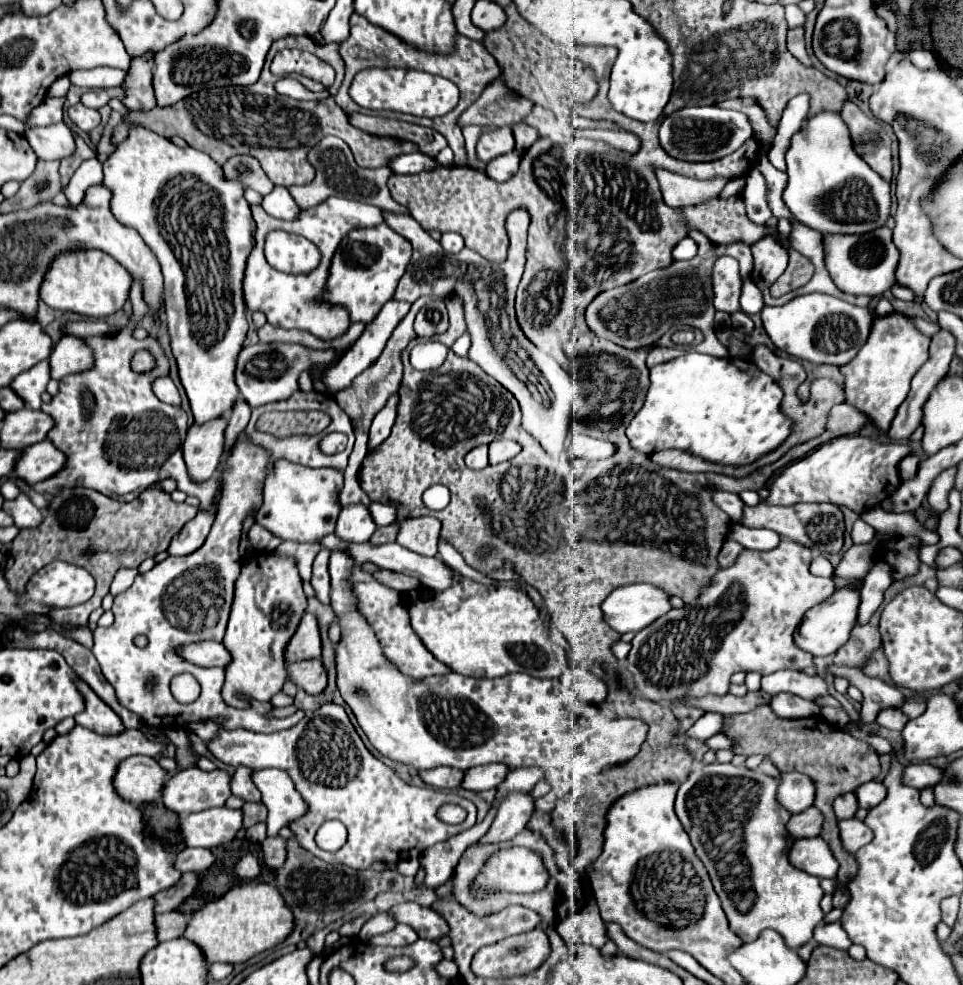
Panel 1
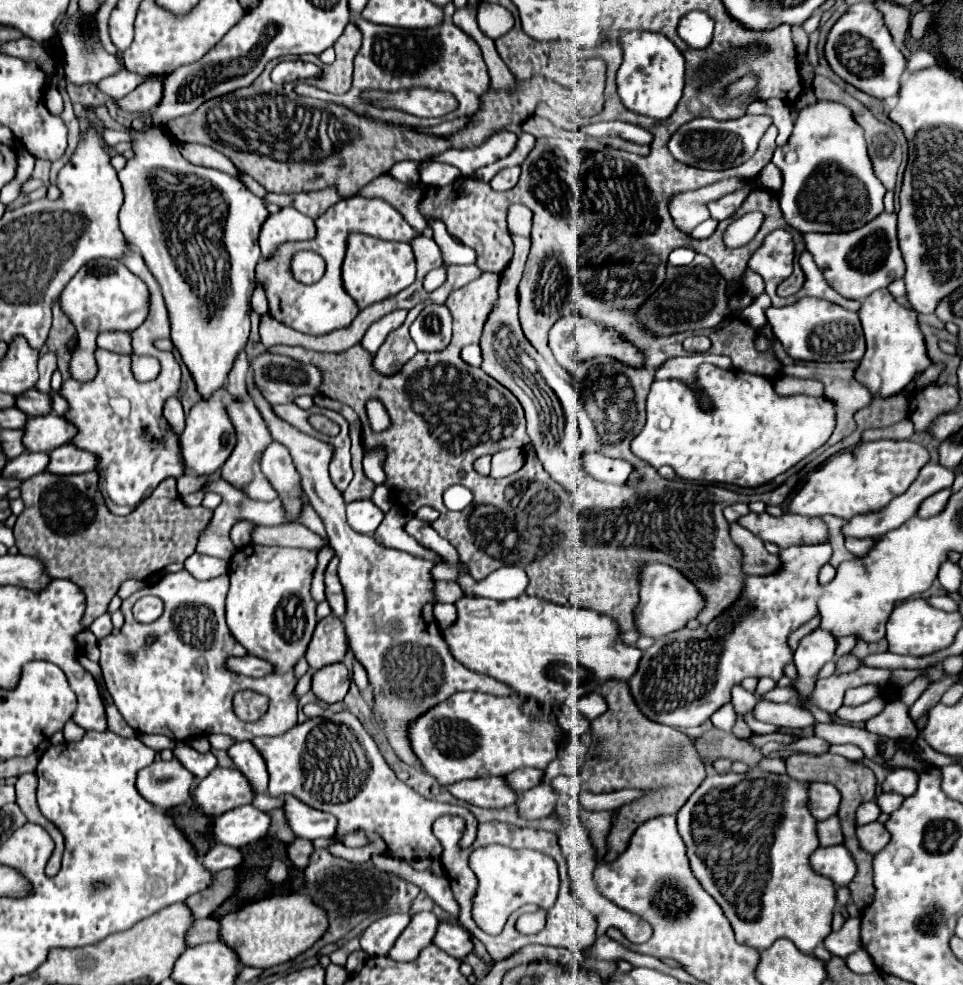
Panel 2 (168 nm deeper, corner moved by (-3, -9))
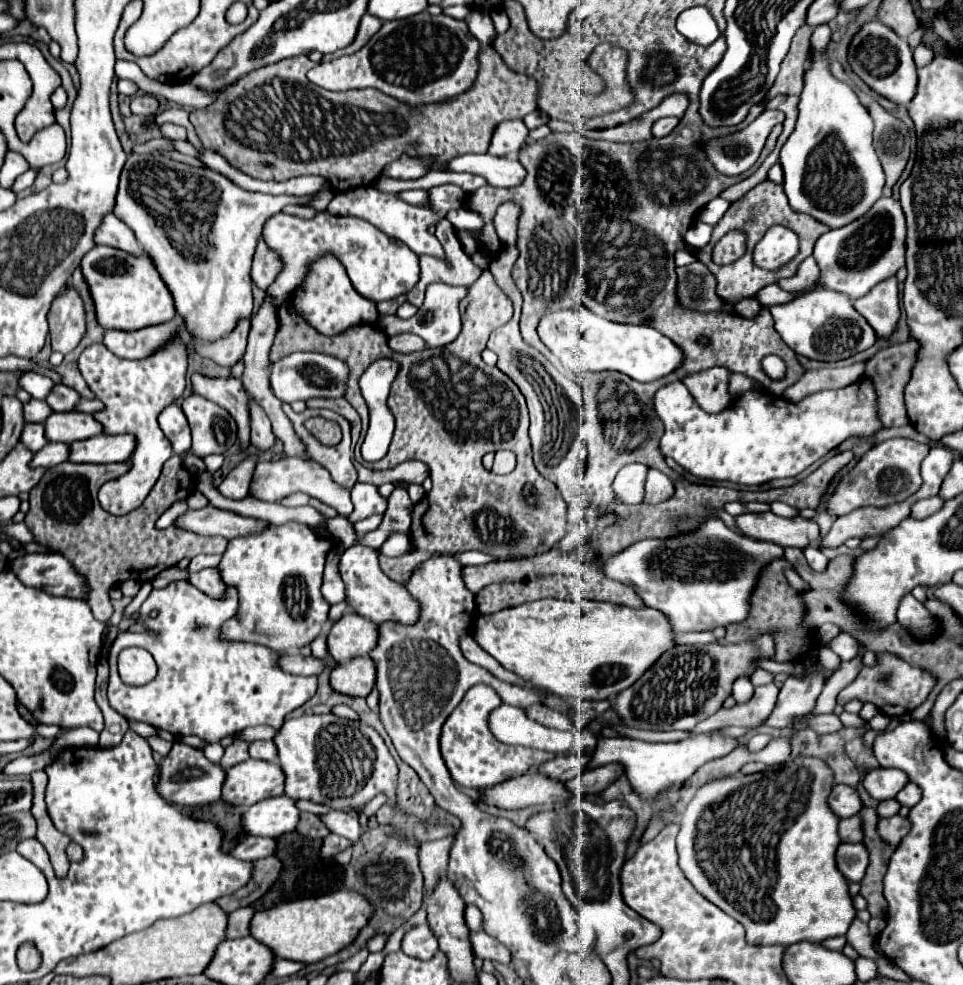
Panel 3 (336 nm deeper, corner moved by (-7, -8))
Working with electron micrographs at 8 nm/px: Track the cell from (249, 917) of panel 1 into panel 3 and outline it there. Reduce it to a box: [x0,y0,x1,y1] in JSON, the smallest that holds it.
[250,889,372,963]

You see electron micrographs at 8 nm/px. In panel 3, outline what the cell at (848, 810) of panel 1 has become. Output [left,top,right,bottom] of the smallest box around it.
[876,799,900,819]

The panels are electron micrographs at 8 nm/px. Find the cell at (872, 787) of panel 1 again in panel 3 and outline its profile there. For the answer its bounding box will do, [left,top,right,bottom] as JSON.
[896,783,920,807]

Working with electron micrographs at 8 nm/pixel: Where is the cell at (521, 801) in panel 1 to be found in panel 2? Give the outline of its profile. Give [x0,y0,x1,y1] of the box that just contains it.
[518,784,558,820]

